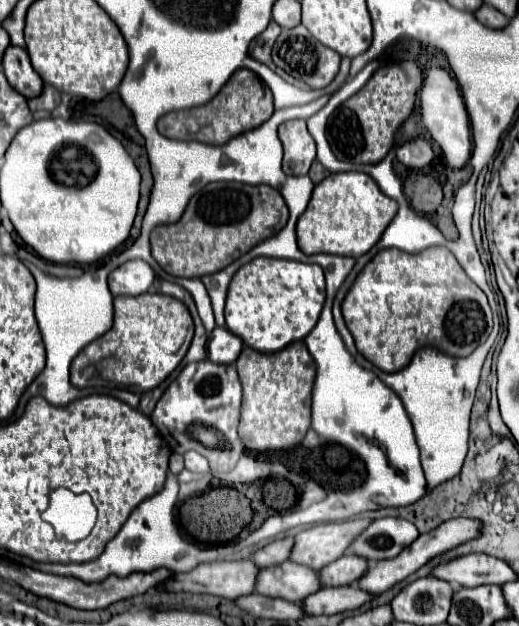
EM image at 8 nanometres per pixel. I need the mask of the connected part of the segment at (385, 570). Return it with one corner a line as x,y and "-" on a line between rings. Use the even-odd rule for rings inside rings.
454,518
454,520
448,520
444,522
442,526
438,526
436,530
428,532
428,534
422,534
418,536
406,550
402,550
402,554
398,554
396,558
390,558
390,560
378,560
374,564
368,566
368,570
362,574
362,578
356,580
356,586
364,592
370,592
370,594
380,594
388,588
392,588
396,582
404,580
406,576
410,576
412,572
416,572
420,566
424,566
430,558
442,554
444,550
450,550
462,542
468,542
470,538
476,538
478,536
478,520
468,520
468,518

